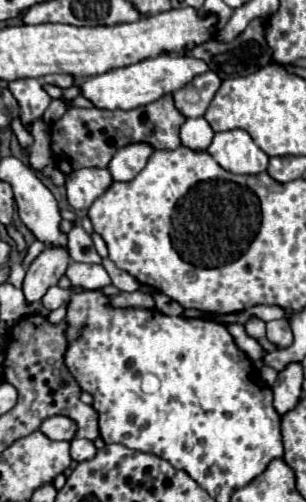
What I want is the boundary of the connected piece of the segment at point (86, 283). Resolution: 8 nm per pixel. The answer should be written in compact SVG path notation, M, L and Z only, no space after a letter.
M71 262L65 276L71 280L73 286L83 286L87 290L99 290L99 288L111 284L105 268L97 266L97 264Z

